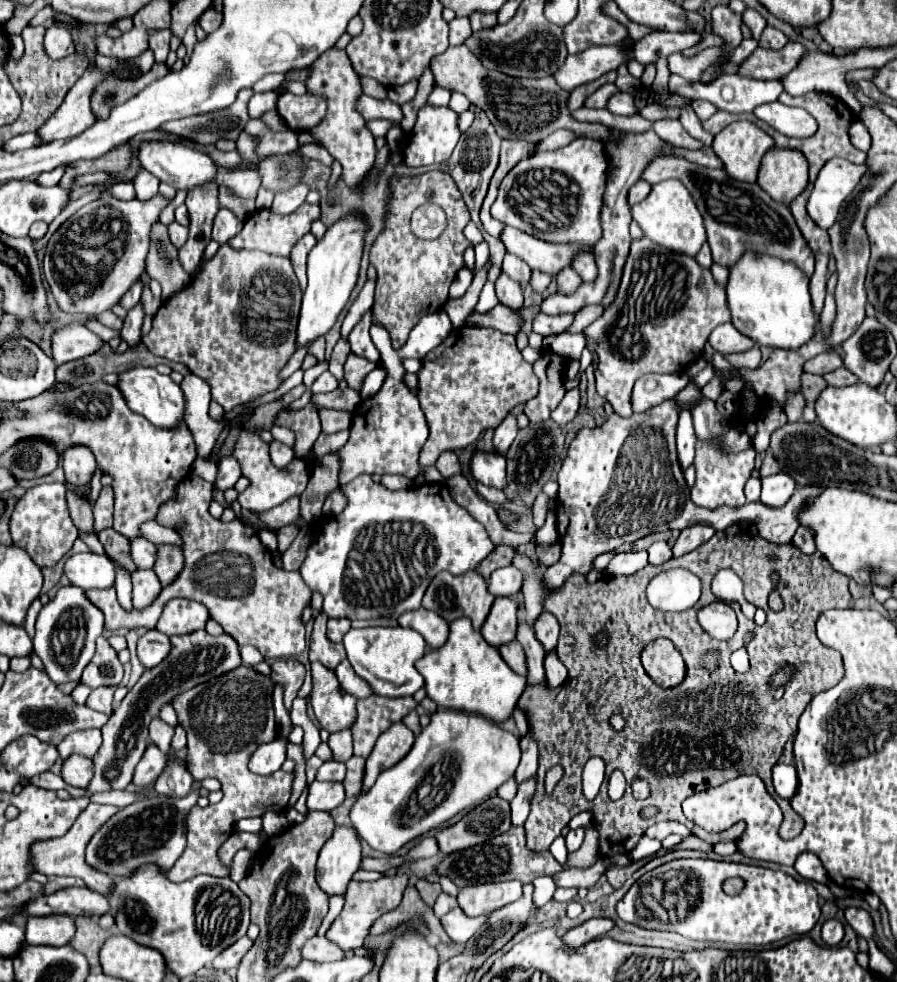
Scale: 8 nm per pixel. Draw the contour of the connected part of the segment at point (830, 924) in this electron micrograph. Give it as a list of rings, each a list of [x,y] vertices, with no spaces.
[[[835,918],[827,920],[827,922],[823,924],[821,936],[823,936],[823,942],[825,942],[825,944],[829,944],[829,946],[837,946],[837,944],[843,940],[843,936],[845,936],[845,932],[843,932],[843,924],[841,924],[839,920],[835,920]]]

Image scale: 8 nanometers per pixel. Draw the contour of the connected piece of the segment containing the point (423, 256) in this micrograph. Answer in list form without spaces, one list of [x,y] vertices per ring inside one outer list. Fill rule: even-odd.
[[[425,172],[419,176],[407,176],[407,178],[391,178],[391,188],[393,188],[393,200],[389,206],[389,214],[387,214],[387,224],[383,234],[375,240],[373,248],[371,248],[371,264],[377,268],[377,288],[375,288],[375,304],[371,308],[373,314],[373,324],[383,324],[383,328],[387,328],[391,342],[395,348],[401,348],[407,342],[407,336],[411,332],[411,328],[425,316],[425,314],[433,314],[437,310],[443,308],[443,304],[449,298],[449,286],[455,280],[457,272],[463,268],[463,252],[469,246],[469,240],[463,236],[463,228],[469,222],[469,212],[467,206],[461,198],[461,192],[457,190],[455,182],[451,180],[451,176],[447,176],[447,172]],[[433,198],[433,204],[441,206],[447,214],[447,228],[443,230],[443,234],[435,240],[421,240],[411,232],[409,220],[415,208],[419,208],[421,204],[427,204]]]

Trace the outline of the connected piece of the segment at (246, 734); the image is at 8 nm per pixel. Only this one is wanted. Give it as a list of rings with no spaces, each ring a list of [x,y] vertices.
[[[239,666],[231,670],[229,674],[223,674],[219,680],[211,680],[207,684],[199,684],[197,688],[191,688],[183,694],[179,694],[171,704],[177,710],[179,722],[187,730],[187,766],[189,772],[193,774],[195,780],[203,778],[217,778],[223,784],[223,800],[219,804],[211,804],[207,808],[193,808],[187,816],[187,848],[181,854],[181,858],[173,864],[173,868],[167,872],[169,880],[173,882],[183,882],[189,880],[197,874],[211,874],[211,876],[229,876],[229,870],[219,862],[217,858],[217,848],[229,838],[233,822],[241,818],[251,818],[251,816],[263,816],[265,810],[275,810],[281,812],[285,810],[285,804],[291,796],[291,780],[293,774],[269,774],[269,776],[257,776],[253,774],[247,764],[251,754],[261,746],[271,742],[277,736],[277,724],[273,716],[273,700],[271,692],[275,688],[275,682],[269,676],[263,676],[255,672],[249,666]]]

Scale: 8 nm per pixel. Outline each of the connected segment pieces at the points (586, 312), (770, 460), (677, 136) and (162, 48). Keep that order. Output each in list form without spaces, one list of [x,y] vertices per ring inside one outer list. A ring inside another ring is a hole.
[[[589,305],[584,307],[575,315],[574,322],[569,327],[567,333],[575,334],[582,332],[588,325],[599,318],[603,312],[604,308],[599,305]]]
[[[765,454],[765,458],[763,458],[763,464],[761,464],[761,470],[759,470],[759,476],[761,476],[761,478],[765,478],[765,476],[777,474],[777,472],[781,472],[779,464],[775,462],[775,458],[773,458],[773,456]]]
[[[669,118],[657,120],[657,122],[653,124],[653,130],[657,132],[657,136],[659,136],[661,140],[665,140],[665,142],[669,142],[669,144],[673,144],[673,146],[681,146],[681,148],[689,148],[689,150],[695,150],[695,148],[701,148],[701,146],[703,146],[699,140],[691,138],[691,136],[683,130],[683,126],[681,126],[679,120],[669,120]]]
[[[157,28],[151,36],[149,36],[149,48],[155,52],[155,60],[157,62],[165,62],[167,54],[169,54],[169,28]]]

